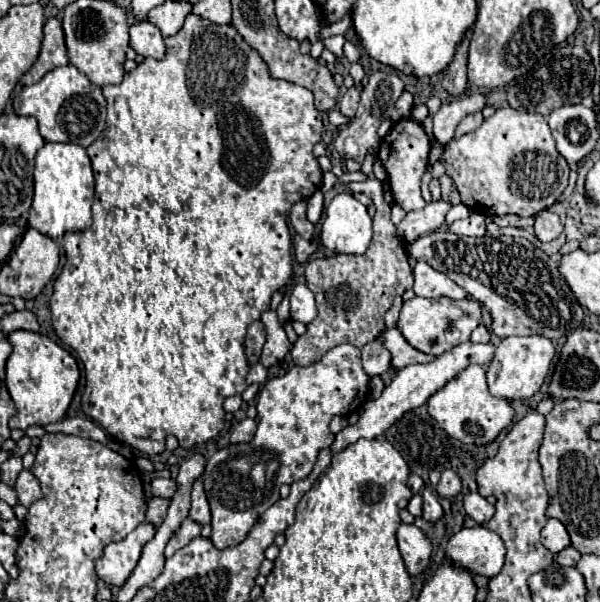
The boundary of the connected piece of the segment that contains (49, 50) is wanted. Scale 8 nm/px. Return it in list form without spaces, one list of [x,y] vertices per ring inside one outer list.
[[[59,16],[49,18],[44,24],[43,33],[39,58],[31,66],[31,70],[25,72],[25,76],[21,78],[21,84],[35,84],[43,78],[45,72],[49,72],[57,66],[67,66],[69,64],[67,46],[65,46],[65,32],[61,28],[61,18]]]

